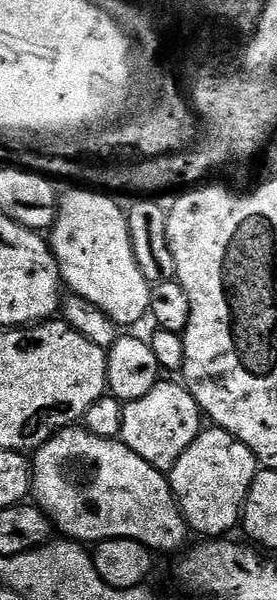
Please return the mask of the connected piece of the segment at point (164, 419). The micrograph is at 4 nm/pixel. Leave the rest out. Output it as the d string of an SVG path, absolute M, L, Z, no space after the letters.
M160 380L152 390L145 392L145 396L141 396L141 400L133 400L123 406L123 445L128 446L141 460L164 472L170 471L181 452L193 444L201 429L198 404L186 386L175 382Z

